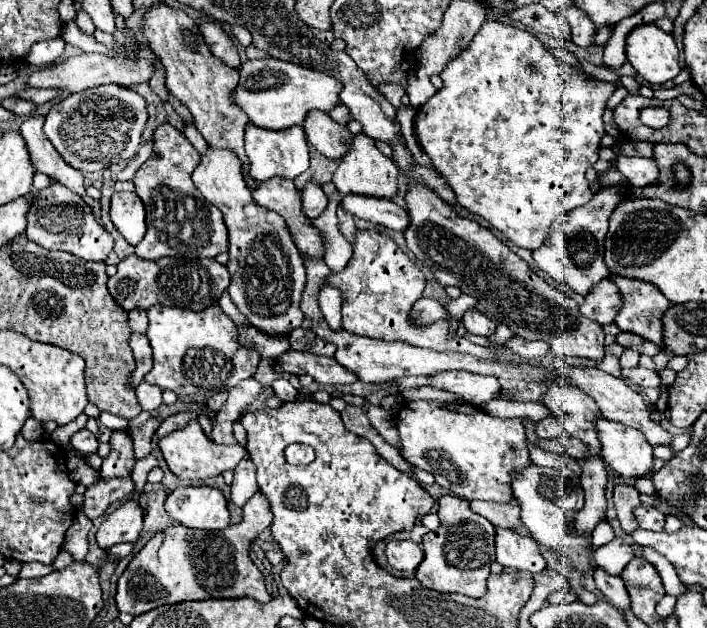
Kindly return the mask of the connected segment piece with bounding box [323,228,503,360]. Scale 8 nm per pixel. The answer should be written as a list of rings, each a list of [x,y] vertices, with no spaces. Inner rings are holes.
[[[377,228],[355,232],[353,256],[349,264],[341,272],[331,272],[323,282],[323,286],[333,286],[341,290],[341,298],[343,298],[341,328],[351,334],[377,338],[377,340],[403,340],[411,346],[421,346],[439,352],[445,350],[463,352],[489,360],[503,358],[495,350],[477,346],[465,340],[463,336],[449,338],[449,324],[445,320],[437,320],[435,324],[429,326],[411,324],[409,312],[425,290],[425,274],[407,258],[405,252],[399,250],[399,246],[385,232]]]

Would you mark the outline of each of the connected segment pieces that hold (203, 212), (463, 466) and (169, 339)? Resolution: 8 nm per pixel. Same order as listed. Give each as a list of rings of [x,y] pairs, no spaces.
[[[171,124],[159,126],[155,130],[153,138],[155,138],[153,154],[149,156],[149,160],[145,160],[137,168],[137,172],[133,176],[135,192],[143,200],[143,206],[147,212],[147,234],[135,246],[135,254],[141,258],[163,258],[163,256],[183,256],[183,252],[185,252],[189,258],[215,258],[219,252],[225,252],[229,248],[229,240],[227,240],[227,228],[223,222],[223,214],[219,212],[219,208],[215,208],[213,204],[207,204],[207,200],[203,200],[203,196],[199,196],[199,190],[195,188],[193,180],[191,180],[191,172],[199,164],[199,152]]]
[[[407,402],[397,416],[397,430],[405,460],[431,472],[441,488],[451,490],[459,498],[491,500],[499,504],[515,502],[511,490],[513,474],[531,466],[521,418],[495,418],[467,402]]]
[[[155,304],[147,310],[147,316],[147,338],[153,348],[153,368],[147,374],[149,384],[161,390],[173,390],[177,396],[213,396],[217,392],[227,392],[255,374],[261,356],[235,344],[235,324],[219,304],[201,312]]]

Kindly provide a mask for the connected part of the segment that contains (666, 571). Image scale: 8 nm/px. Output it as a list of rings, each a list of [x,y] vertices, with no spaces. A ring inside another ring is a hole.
[[[641,548],[641,556],[655,566],[655,570],[659,572],[659,576],[663,580],[663,586],[665,586],[665,592],[667,594],[673,596],[673,594],[679,594],[679,592],[683,594],[685,592],[685,586],[679,580],[675,568],[663,556],[659,556],[659,552],[655,552],[653,548]]]

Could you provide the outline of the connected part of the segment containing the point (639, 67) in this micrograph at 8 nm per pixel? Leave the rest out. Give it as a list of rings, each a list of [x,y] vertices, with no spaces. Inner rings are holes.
[[[645,24],[637,26],[629,36],[627,36],[627,60],[631,66],[637,70],[641,78],[645,78],[649,84],[663,84],[673,80],[679,72],[679,50],[671,34],[665,34],[661,28],[655,24]]]

